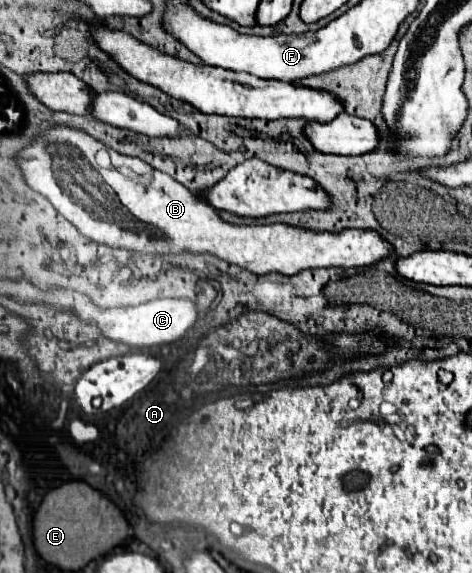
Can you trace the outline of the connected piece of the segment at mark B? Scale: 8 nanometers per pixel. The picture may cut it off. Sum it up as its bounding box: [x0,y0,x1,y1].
[19,126,395,276]

